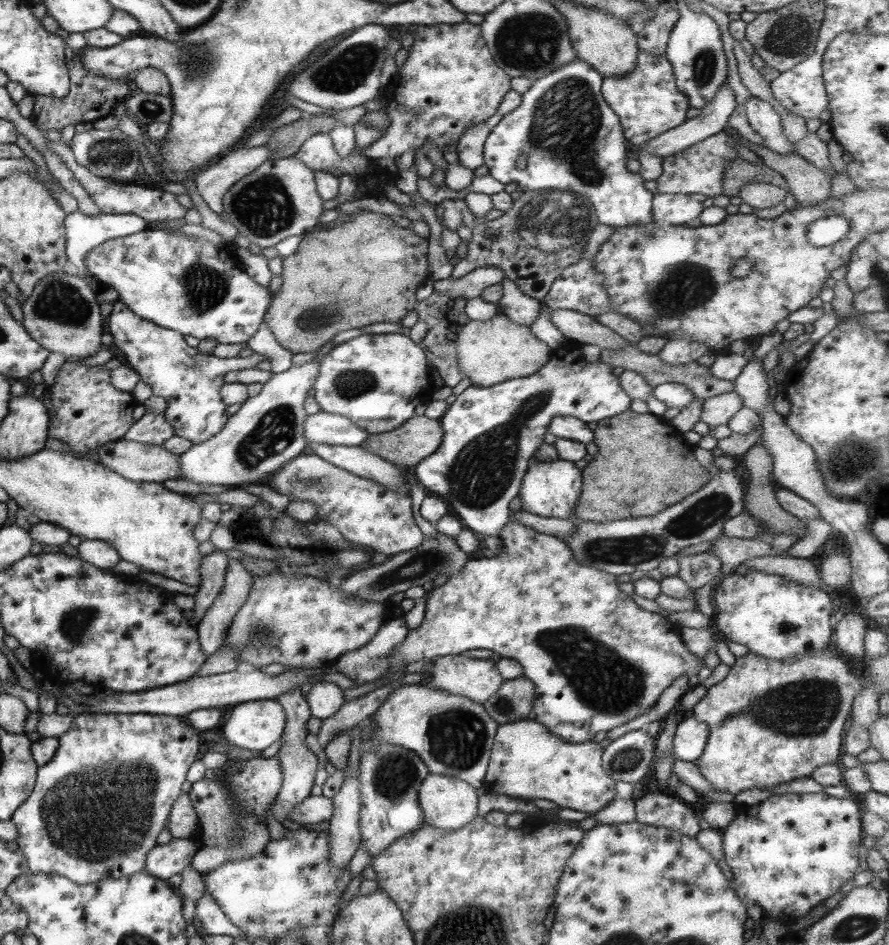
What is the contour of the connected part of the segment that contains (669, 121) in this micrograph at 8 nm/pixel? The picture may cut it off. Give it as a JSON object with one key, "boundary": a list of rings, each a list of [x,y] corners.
{"boundary":[[[638,50],[634,67],[625,76],[605,76],[600,84],[600,93],[618,116],[623,136],[630,148],[645,144],[659,133],[675,128],[686,120],[685,112],[689,109],[687,99],[676,87],[672,64],[664,54],[654,57]]]}

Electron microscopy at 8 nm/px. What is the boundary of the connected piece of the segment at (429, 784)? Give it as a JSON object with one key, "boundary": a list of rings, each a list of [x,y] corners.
{"boundary":[[[428,774],[417,792],[417,802],[422,811],[422,822],[439,830],[457,830],[469,824],[477,815],[477,794],[464,781],[439,774]]]}

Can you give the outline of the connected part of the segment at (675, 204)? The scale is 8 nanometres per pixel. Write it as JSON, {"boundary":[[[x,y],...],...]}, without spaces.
{"boundary":[[[655,193],[651,199],[651,218],[655,223],[659,220],[679,226],[691,218],[697,218],[703,207],[700,202],[689,199],[689,195],[679,193]]]}

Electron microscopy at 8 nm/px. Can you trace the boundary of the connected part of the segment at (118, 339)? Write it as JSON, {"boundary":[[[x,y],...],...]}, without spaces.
{"boundary":[[[119,301],[112,305],[113,310],[107,318],[112,344],[125,356],[128,366],[140,376],[140,381],[151,387],[152,394],[163,397],[167,402],[164,415],[174,434],[190,440],[192,444],[211,438],[229,418],[225,412],[227,407],[221,403],[219,396],[219,387],[224,383],[222,376],[232,370],[254,367],[268,358],[252,354],[221,359],[211,354],[201,354],[184,342],[183,335],[139,318]]]}

